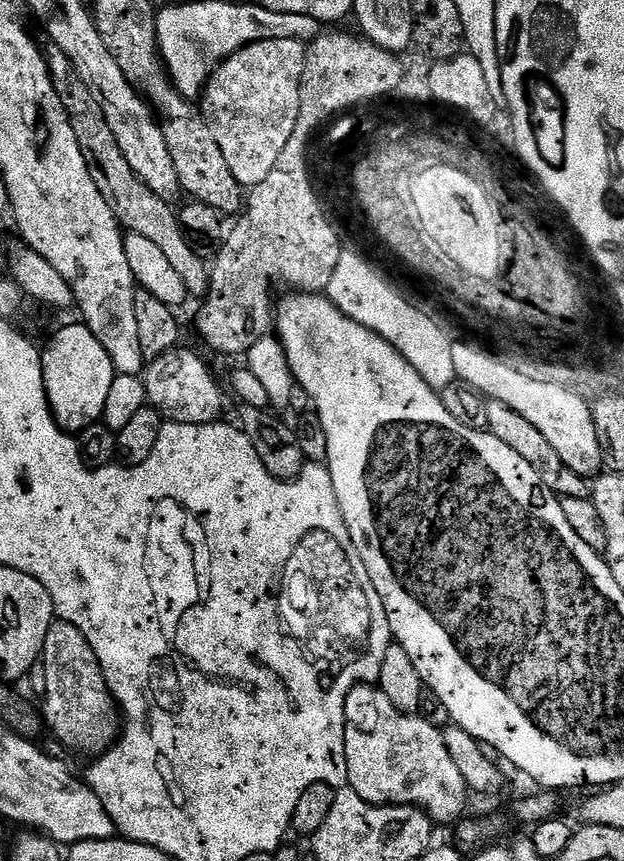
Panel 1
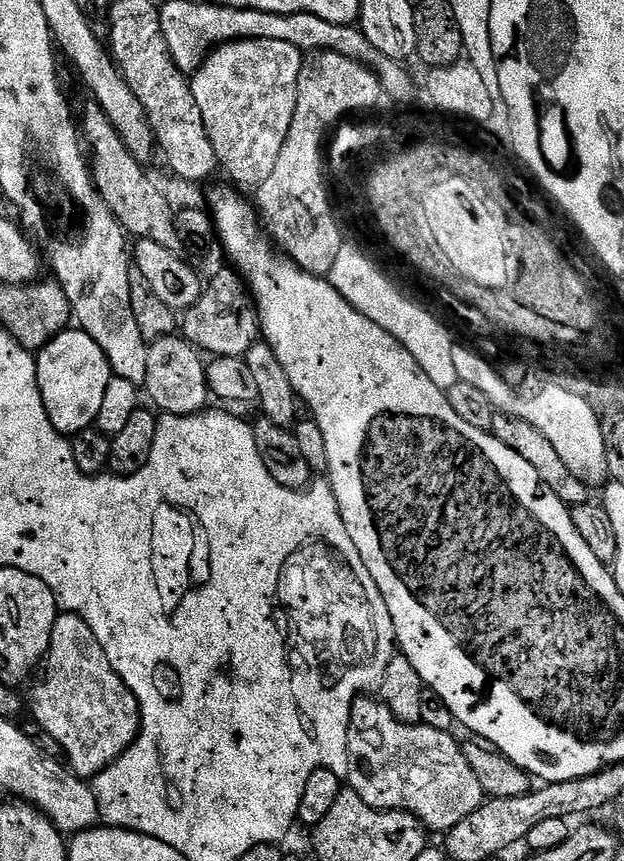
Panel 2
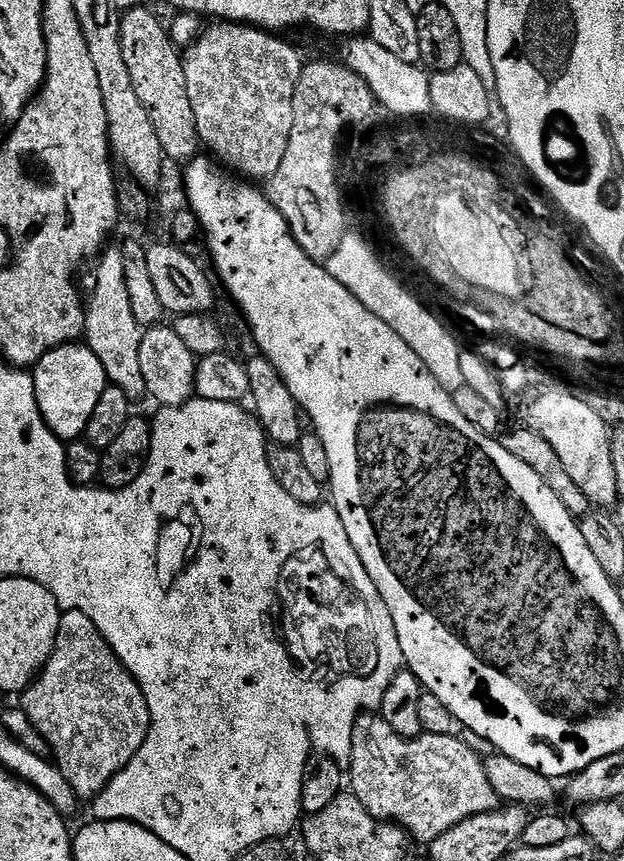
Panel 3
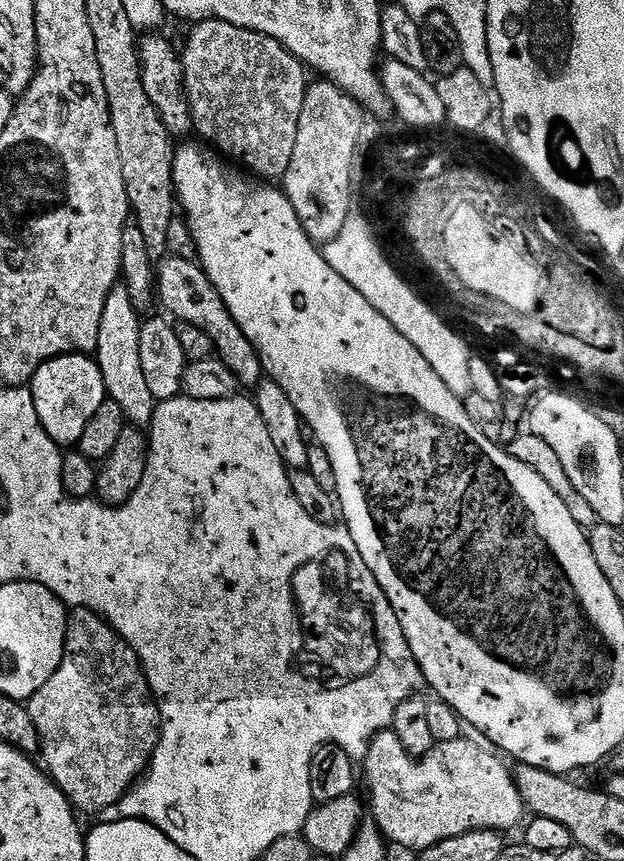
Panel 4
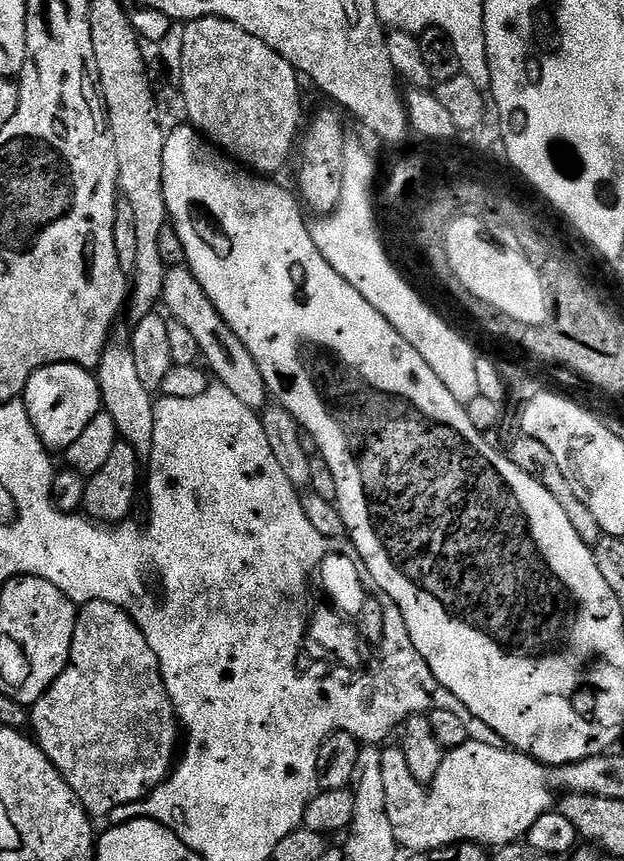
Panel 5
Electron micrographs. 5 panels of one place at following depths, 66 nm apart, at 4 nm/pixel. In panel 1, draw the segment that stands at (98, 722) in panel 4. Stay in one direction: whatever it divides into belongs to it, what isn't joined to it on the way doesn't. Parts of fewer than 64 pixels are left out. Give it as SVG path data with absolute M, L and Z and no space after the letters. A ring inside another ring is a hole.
M63 622L53 623L50 634L46 634L42 668L44 664L44 704L42 715L47 731L55 739L71 748L81 757L95 758L108 751L116 743L122 731L122 712L118 707L112 692L108 689L106 678L102 674L102 666L98 662L98 654L90 646L90 642L73 624Z

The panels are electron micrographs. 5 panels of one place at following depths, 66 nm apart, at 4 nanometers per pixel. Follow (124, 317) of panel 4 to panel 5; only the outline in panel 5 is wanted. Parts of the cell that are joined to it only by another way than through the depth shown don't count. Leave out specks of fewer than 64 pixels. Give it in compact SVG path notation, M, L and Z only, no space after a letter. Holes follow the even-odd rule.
M109 343L105 348L98 369L100 381L100 399L103 411L114 418L121 440L125 440L141 458L147 458L152 452L154 442L154 403L153 393L138 379L138 369L134 367L134 354L127 343Z

